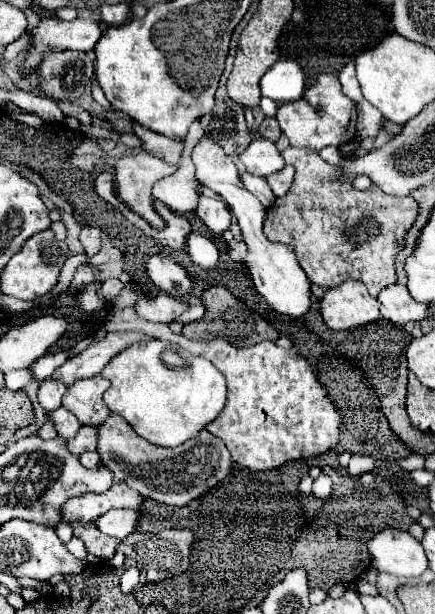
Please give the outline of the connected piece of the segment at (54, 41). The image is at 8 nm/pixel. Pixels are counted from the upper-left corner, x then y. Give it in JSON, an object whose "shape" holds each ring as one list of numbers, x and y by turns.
{"shape":[[45,17,41,23,33,29,33,45,31,55,23,61,21,69,31,71,35,69,41,59,47,45,55,49,77,49,77,51,91,51,95,43,101,37,101,29,97,21,89,19,73,19,63,21,57,17]]}

